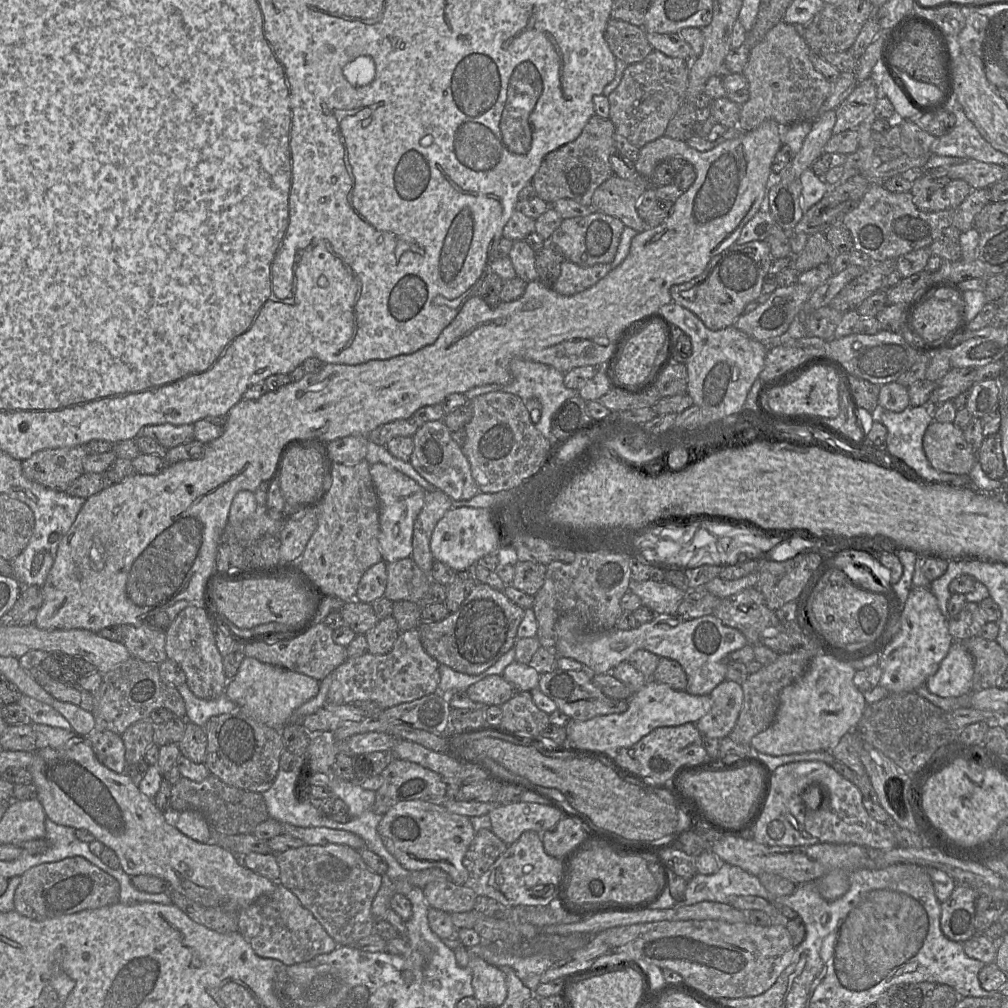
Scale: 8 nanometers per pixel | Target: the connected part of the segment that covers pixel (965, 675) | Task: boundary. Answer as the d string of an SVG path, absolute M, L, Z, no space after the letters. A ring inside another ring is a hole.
M955 641L937 672L925 685L930 692L944 697L959 697L972 692L974 660L963 641Z

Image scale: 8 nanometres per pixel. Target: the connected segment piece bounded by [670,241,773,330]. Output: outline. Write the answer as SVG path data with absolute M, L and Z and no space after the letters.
M766 241L735 243L715 255L699 276L689 282L673 285L670 295L674 302L696 314L707 328L726 328L734 325L745 306L759 297L772 260L770 246Z

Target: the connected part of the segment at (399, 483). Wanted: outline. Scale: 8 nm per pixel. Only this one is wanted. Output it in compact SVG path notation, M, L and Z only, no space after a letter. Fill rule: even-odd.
M383 463L372 464L370 474L380 502L379 546L382 559L392 563L411 557L414 522L424 505L426 491L411 477Z

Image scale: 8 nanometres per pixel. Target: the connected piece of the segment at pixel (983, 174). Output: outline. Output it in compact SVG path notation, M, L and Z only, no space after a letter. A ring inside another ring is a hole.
M975 160L949 166L948 177L951 180L964 180L972 189L989 188L993 184L1007 178L1003 166Z

